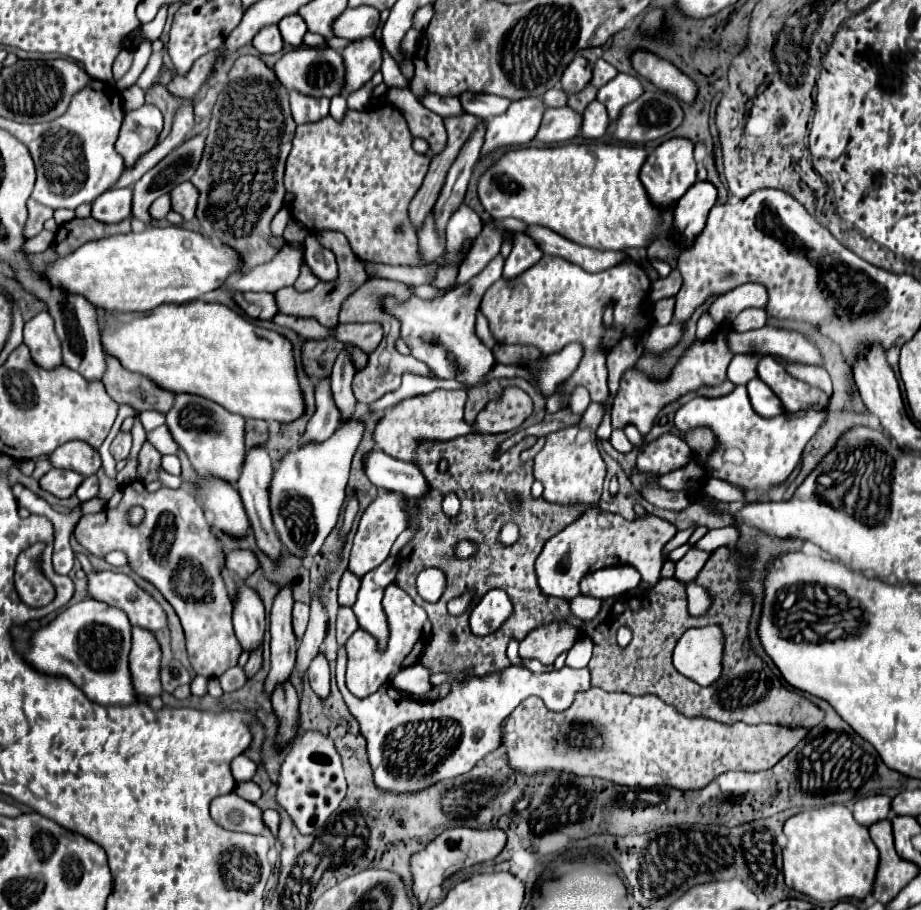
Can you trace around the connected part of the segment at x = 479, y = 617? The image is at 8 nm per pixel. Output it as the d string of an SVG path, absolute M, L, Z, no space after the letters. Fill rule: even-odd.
M502 589L488 591L470 613L470 631L474 635L490 635L502 627L512 615L512 603Z

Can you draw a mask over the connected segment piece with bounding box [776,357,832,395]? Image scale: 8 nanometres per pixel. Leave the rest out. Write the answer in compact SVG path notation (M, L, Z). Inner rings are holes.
M776 357L776 361L780 361L786 371L790 371L796 379L800 381L806 381L822 391L826 391L828 395L832 395L832 381L830 381L830 375L824 367L812 367L812 365L798 365L798 363L784 363L782 359Z

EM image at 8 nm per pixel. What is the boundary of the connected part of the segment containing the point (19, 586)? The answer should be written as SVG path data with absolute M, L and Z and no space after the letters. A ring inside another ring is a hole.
M34 543L32 547L24 549L16 561L16 591L20 599L30 607L48 605L54 597L53 585L45 578L38 565L38 555L44 550L46 543Z

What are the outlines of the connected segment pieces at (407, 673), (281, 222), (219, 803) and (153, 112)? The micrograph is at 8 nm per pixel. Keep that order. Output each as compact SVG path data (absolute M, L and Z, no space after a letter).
M416 663L416 665L400 671L390 683L392 683L392 687L396 687L408 695L424 695L432 687L428 681L428 675L430 675L430 671L426 667L422 667L420 663Z
M286 193L286 205L282 207L282 211L278 211L276 215L274 215L274 219L272 219L272 223L270 223L270 231L272 231L272 235L274 237L282 237L282 231L284 231L284 227L286 227L286 221L290 219L290 203L292 203L292 199L294 199L294 195L290 195L290 193Z
M234 793L216 797L210 805L210 815L220 827L228 831L254 833L254 835L268 833L262 823L262 811L254 803L244 801Z
M144 103L124 115L120 135L116 141L116 151L124 157L126 167L132 167L136 159L150 151L158 143L158 133L162 131L162 113L158 107Z

